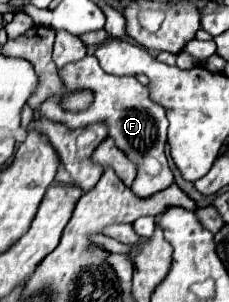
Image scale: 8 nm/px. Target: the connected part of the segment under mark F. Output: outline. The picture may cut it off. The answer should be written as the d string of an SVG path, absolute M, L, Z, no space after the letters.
M84 56L78 62L66 64L58 68L58 74L66 84L66 92L90 90L94 94L94 100L90 108L86 108L86 112L66 112L66 108L58 104L60 96L50 96L50 100L42 104L40 114L50 120L66 124L68 128L84 128L94 122L106 122L110 130L110 138L138 166L138 178L132 184L132 192L138 198L146 198L146 196L154 196L154 192L168 188L172 184L172 172L168 168L166 154L164 154L168 118L166 118L166 108L150 100L148 88L142 86L134 76L106 74L94 56Z

